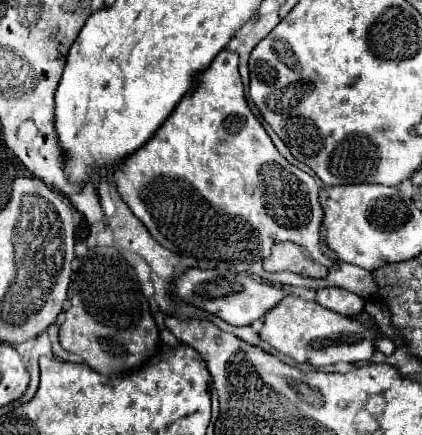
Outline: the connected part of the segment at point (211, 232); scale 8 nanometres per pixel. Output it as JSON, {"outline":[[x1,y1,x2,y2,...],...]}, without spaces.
{"outline":[[224,49,214,57,210,67,198,75,196,87,182,97,178,107,156,131,156,135,144,147,132,153,120,165,120,169,114,171,114,179,120,197,128,203,132,213,148,227,148,231,160,245,176,255,192,257,196,261,210,261,208,265,214,265,218,257,222,257,222,261,232,259,232,265,236,269,244,269,250,275,270,279,270,275,262,269,262,261,270,255,270,249,276,241,292,241,302,245,312,261,328,269,328,275,324,279,296,281,298,287,340,287,360,297,370,297,376,291,376,283,370,271,356,265,346,265,342,261,332,261,322,255,320,225,324,211,318,203,320,187,316,185,314,177,290,165,278,153,268,133,250,111,238,73,238,53]]}

